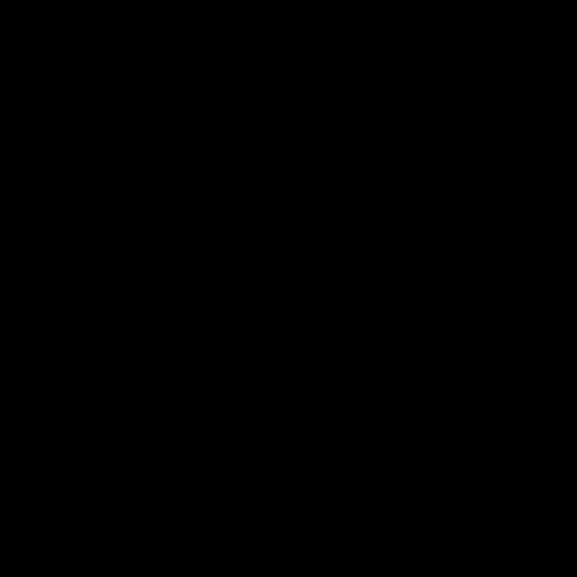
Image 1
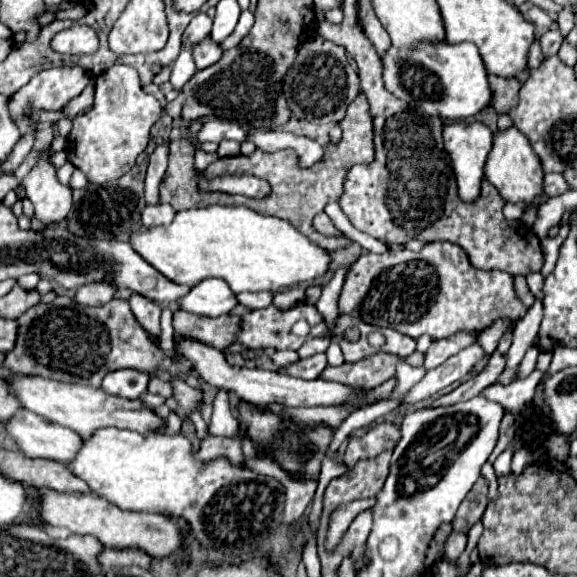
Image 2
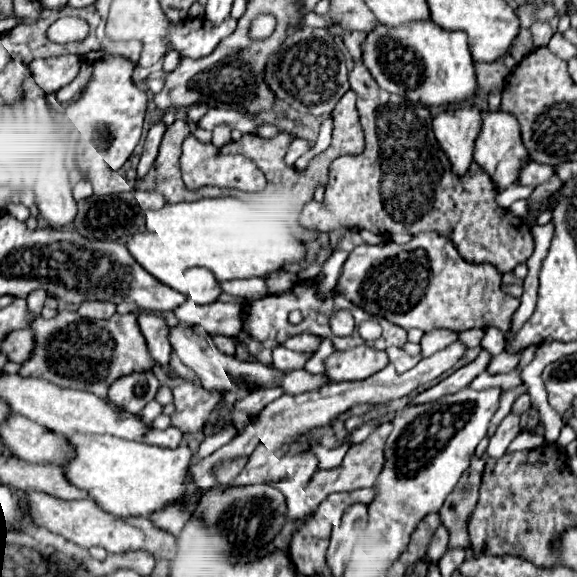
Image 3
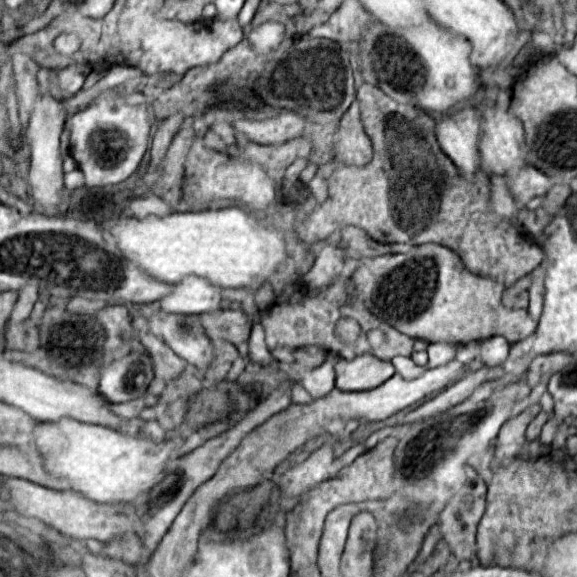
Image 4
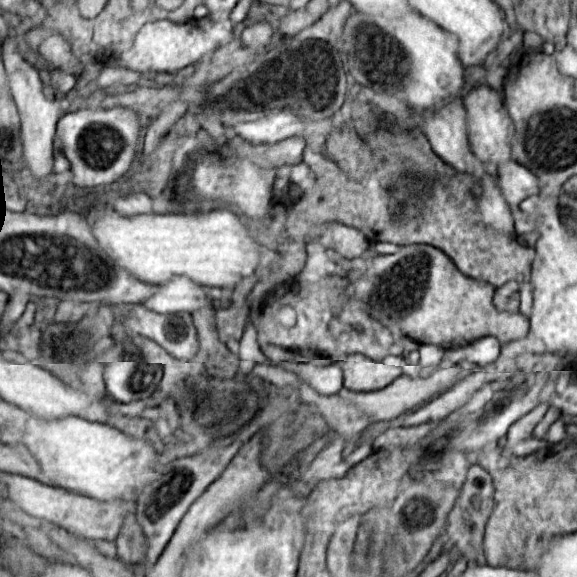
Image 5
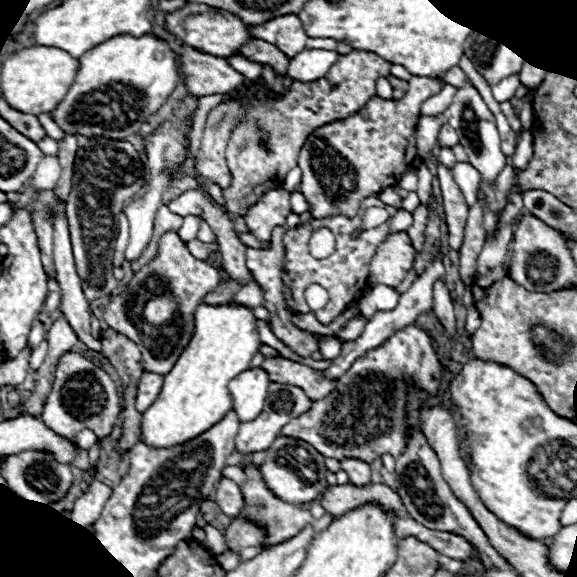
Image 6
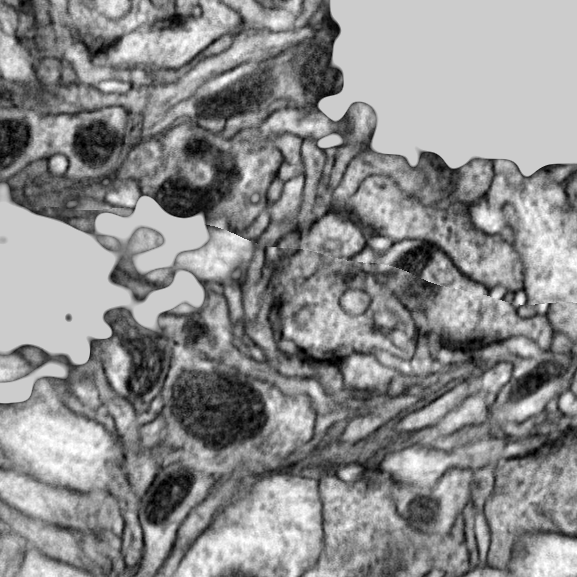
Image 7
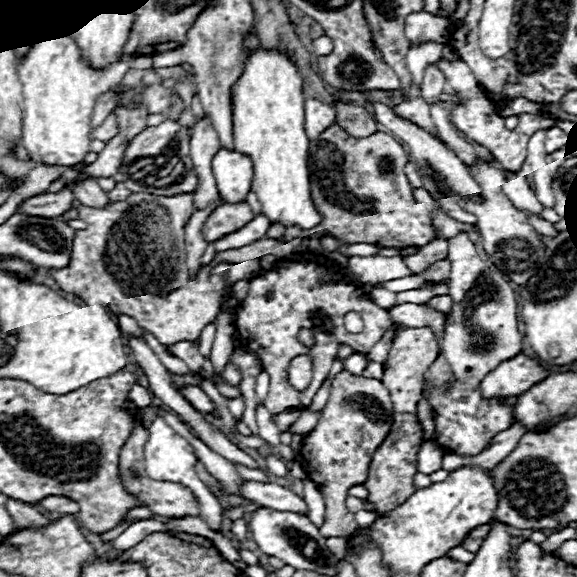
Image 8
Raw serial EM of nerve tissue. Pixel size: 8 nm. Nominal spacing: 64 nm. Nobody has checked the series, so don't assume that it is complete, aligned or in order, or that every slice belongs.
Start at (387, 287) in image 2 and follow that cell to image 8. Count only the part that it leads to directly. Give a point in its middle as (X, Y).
(335, 457)

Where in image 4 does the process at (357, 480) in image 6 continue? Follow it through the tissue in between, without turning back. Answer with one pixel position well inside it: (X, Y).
(172, 411)

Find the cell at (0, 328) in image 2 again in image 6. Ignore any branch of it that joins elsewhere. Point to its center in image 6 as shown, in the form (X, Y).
(238, 534)

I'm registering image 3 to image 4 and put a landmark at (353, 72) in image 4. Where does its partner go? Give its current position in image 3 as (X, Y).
(346, 62)

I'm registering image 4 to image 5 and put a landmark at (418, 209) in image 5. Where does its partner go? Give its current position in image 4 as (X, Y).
(426, 209)

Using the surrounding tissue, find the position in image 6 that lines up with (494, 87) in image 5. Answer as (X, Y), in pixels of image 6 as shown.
(192, 11)

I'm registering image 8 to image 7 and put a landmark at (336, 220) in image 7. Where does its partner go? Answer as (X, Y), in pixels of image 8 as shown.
(379, 318)

